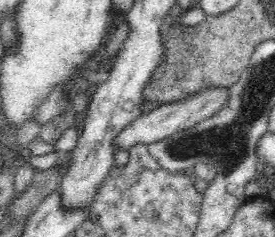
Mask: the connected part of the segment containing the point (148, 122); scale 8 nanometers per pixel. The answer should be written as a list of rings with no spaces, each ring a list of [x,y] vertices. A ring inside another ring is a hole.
[[[207,88],[201,90],[199,93],[190,95],[185,99],[174,101],[171,103],[161,104],[151,111],[141,113],[139,117],[135,118],[129,125],[125,125],[113,139],[113,151],[128,150],[130,147],[153,143],[153,141],[161,141],[165,137],[169,137],[175,131],[193,127],[195,123],[199,123],[205,117],[211,117],[213,113],[219,111],[219,107],[223,107],[227,103],[227,95],[229,95],[228,88]]]

